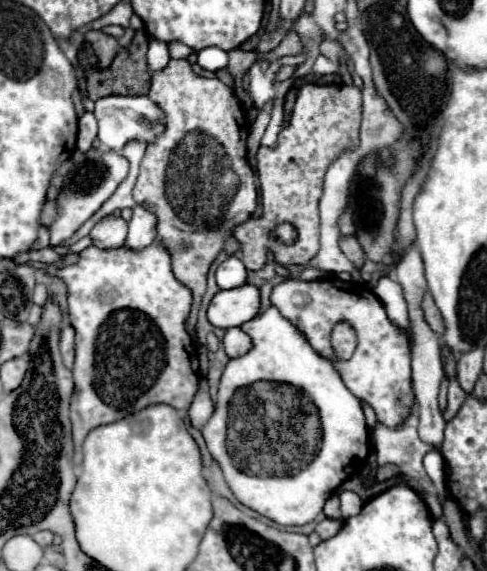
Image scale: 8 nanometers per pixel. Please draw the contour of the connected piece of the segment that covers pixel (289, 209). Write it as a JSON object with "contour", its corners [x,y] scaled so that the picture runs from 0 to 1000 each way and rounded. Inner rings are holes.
{"contour":[[[624,147],[612,154],[608,182],[595,203],[595,217],[579,224],[571,238],[571,256],[563,263],[534,259],[530,270],[530,315],[538,333],[538,364],[542,375],[530,385],[509,385],[476,403],[476,413],[497,427],[497,459],[509,473],[530,473],[546,462],[546,445],[559,441],[567,455],[583,466],[591,462],[632,462],[653,441],[653,350],[661,343],[661,312],[669,294],[694,277],[694,270],[710,259],[727,259],[735,249],[735,221],[739,221],[739,196],[743,196],[743,168],[727,147],[702,151],[653,151],[653,147]],[[595,389],[612,413],[600,427],[583,427],[563,417],[559,403],[579,392]]]}

